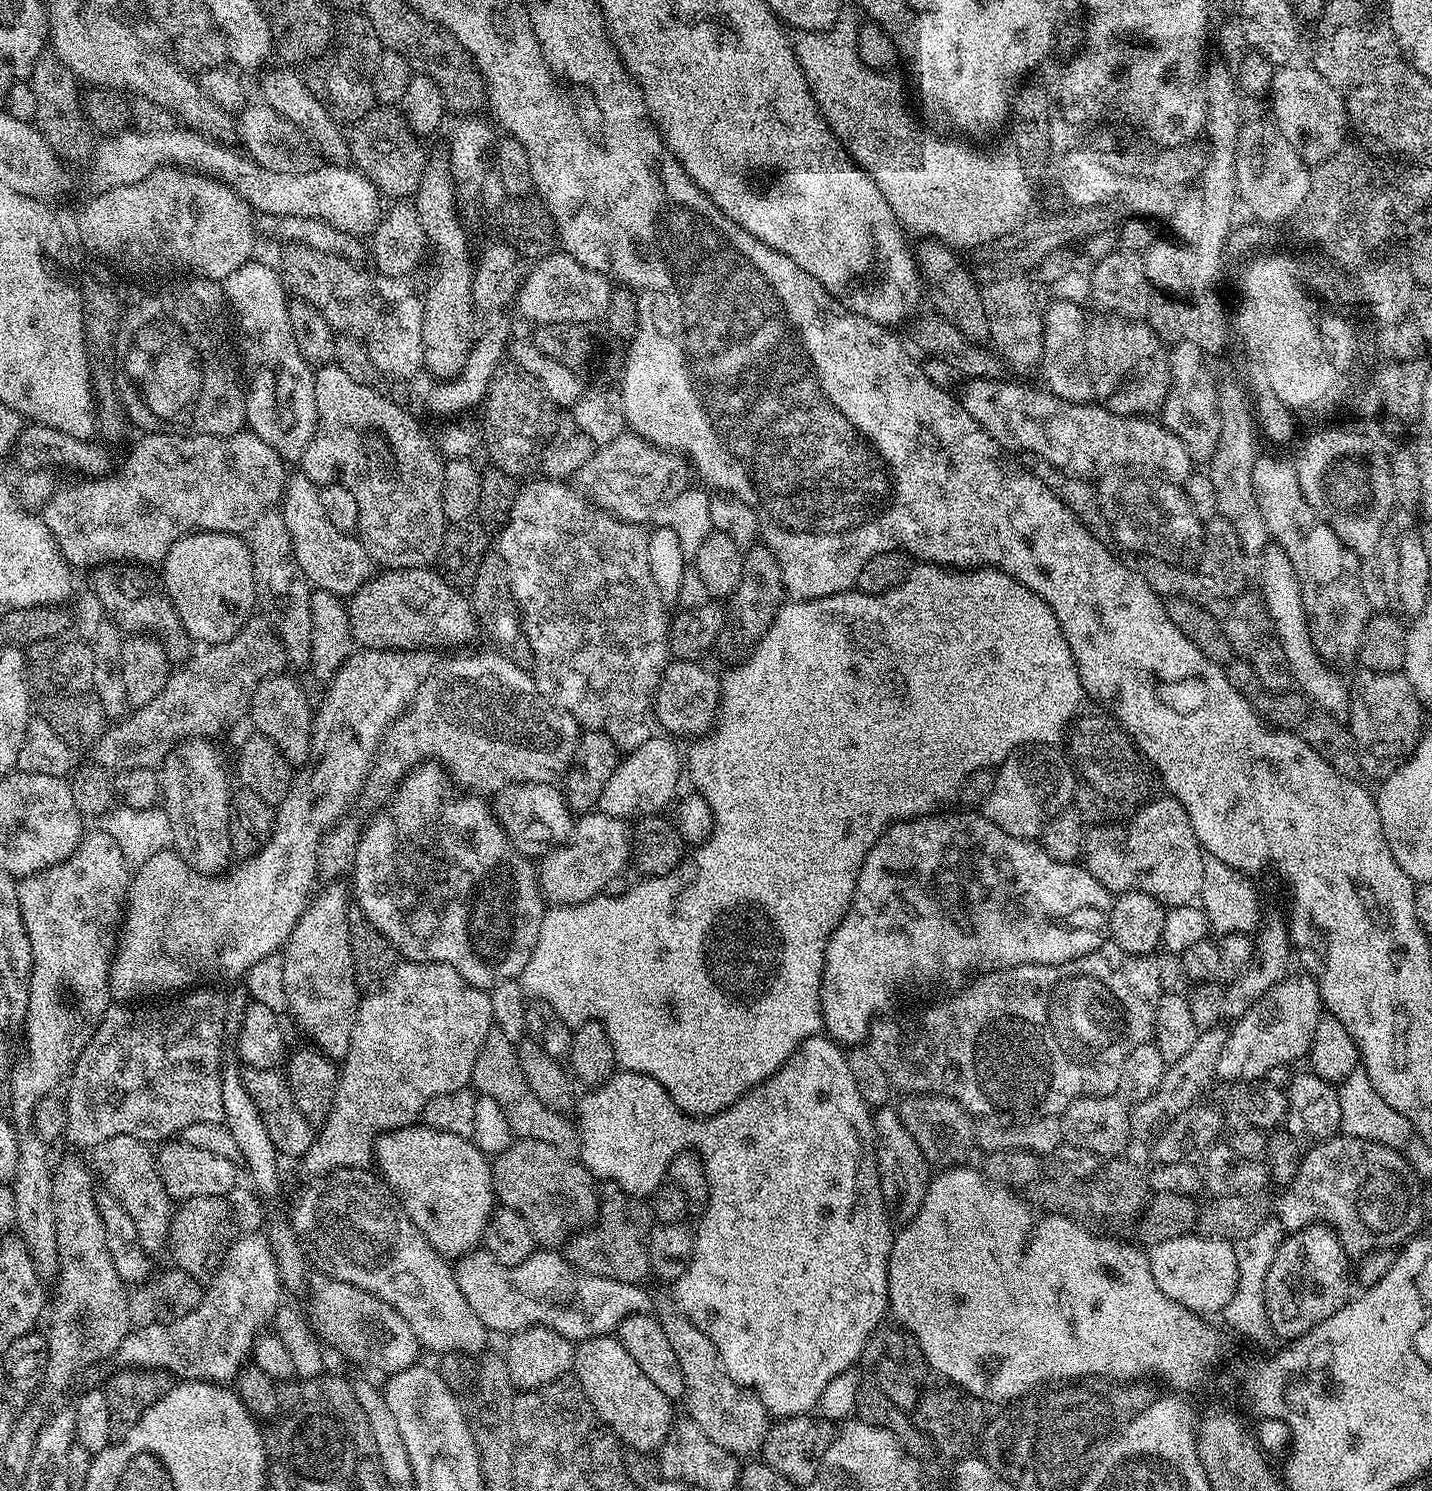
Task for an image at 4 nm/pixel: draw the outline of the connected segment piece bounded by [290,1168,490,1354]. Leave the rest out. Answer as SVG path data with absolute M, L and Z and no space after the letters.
M336 1168L333 1172L320 1174L309 1180L312 1181L309 1182L308 1188L302 1189L297 1194L296 1205L292 1208L292 1216L290 1215L292 1231L296 1233L297 1237L307 1241L309 1245L312 1243L328 1259L328 1264L332 1267L330 1269L331 1275L335 1279L344 1280L348 1284L353 1284L355 1288L361 1288L364 1292L374 1294L382 1302L386 1302L391 1308L398 1310L398 1314L402 1314L402 1318L406 1318L408 1324L415 1325L417 1323L416 1320L424 1320L421 1324L418 1324L418 1339L425 1349L444 1348L440 1350L451 1350L456 1354L465 1354L464 1352L476 1352L475 1354L480 1354L485 1351L486 1345L484 1343L487 1342L488 1336L490 1337L490 1329L480 1321L478 1314L474 1314L474 1310L470 1310L470 1306L458 1286L449 1261L430 1247L424 1235L412 1225L410 1218L404 1213L404 1208L399 1200L392 1195L392 1192L388 1189L388 1185L384 1183L383 1179L375 1171L363 1168Z

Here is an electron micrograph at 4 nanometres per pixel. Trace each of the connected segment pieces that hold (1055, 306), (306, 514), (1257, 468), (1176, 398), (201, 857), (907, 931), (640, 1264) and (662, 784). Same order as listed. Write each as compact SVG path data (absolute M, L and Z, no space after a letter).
M1053 299L1051 305L1047 305L1043 318L1043 358L1041 360L1040 372L1044 374L1047 389L1058 398L1075 404L1087 404L1093 399L1092 383L1088 373L1086 362L1086 342L1088 341L1088 329L1090 320L1084 317L1084 308L1074 302L1066 302Z
M303 474L289 475L282 495L282 511L286 530L290 530L292 553L308 583L321 592L333 592L341 598L351 597L374 575L374 561L371 552L364 547L364 541L355 535L339 532L326 518L322 510L320 488Z
M1257 455L1254 462L1254 490L1258 498L1258 506L1262 510L1262 518L1266 520L1268 535L1290 558L1296 576L1300 579L1302 602L1308 615L1310 638L1314 642L1314 650L1323 660L1348 660L1360 651L1360 643L1364 640L1364 631L1370 619L1370 609L1366 602L1366 594L1362 594L1360 581L1361 557L1352 552L1330 530L1330 526L1320 519L1319 514L1310 507L1302 494L1302 486L1298 482L1295 463L1291 459L1283 460L1280 456Z
M1185 338L1180 343L1171 345L1168 353L1170 386L1168 396L1164 399L1162 423L1180 439L1182 446L1186 446L1196 462L1211 461L1216 453L1220 433L1220 389L1218 380L1212 377L1212 368L1207 363L1211 364L1200 345L1192 338Z
M207 739L176 744L158 768L162 807L172 831L175 851L195 872L220 874L229 867L234 853L228 837L228 772Z
M952 812L949 816L929 814L914 820L902 820L892 825L880 841L868 851L862 862L862 870L856 879L852 905L842 922L828 937L824 951L824 973L820 983L820 1016L824 1019L823 1031L841 1046L860 1046L868 1039L872 1021L885 1011L896 992L896 984L907 980L937 980L948 984L955 976L975 977L985 972L997 972L1000 968L1013 968L1019 964L1065 964L1079 956L1090 954L1109 935L1108 919L1112 913L1113 893L1108 892L1079 863L1063 864L1046 854L1039 843L1008 836L983 814Z
M612 1181L603 1183L599 1197L595 1222L571 1237L566 1246L567 1259L581 1272L605 1276L618 1282L640 1284L650 1276L649 1236L654 1221L647 1201L638 1199L635 1193L622 1190Z
M654 734L646 742L642 742L642 746L638 746L633 752L627 753L617 763L614 774L610 774L610 782L606 782L606 790L602 790L598 805L599 811L613 816L615 820L625 822L635 821L642 816L655 816L663 813L664 807L668 803L669 807L677 799L676 787L680 784L680 772L682 776L682 752L679 752L671 742L673 743L667 735Z

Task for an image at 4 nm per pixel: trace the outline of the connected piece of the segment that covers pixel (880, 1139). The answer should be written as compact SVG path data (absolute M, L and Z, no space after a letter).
M885 1106L875 1109L872 1114L872 1129L884 1208L897 1225L909 1224L918 1214L918 1210L922 1210L922 1202L928 1193L929 1162L922 1154L922 1150L918 1150L918 1142L914 1142L910 1130L902 1126L902 1118L895 1107Z

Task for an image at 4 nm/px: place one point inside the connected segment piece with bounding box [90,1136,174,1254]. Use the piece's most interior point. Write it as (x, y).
(125, 1165)

